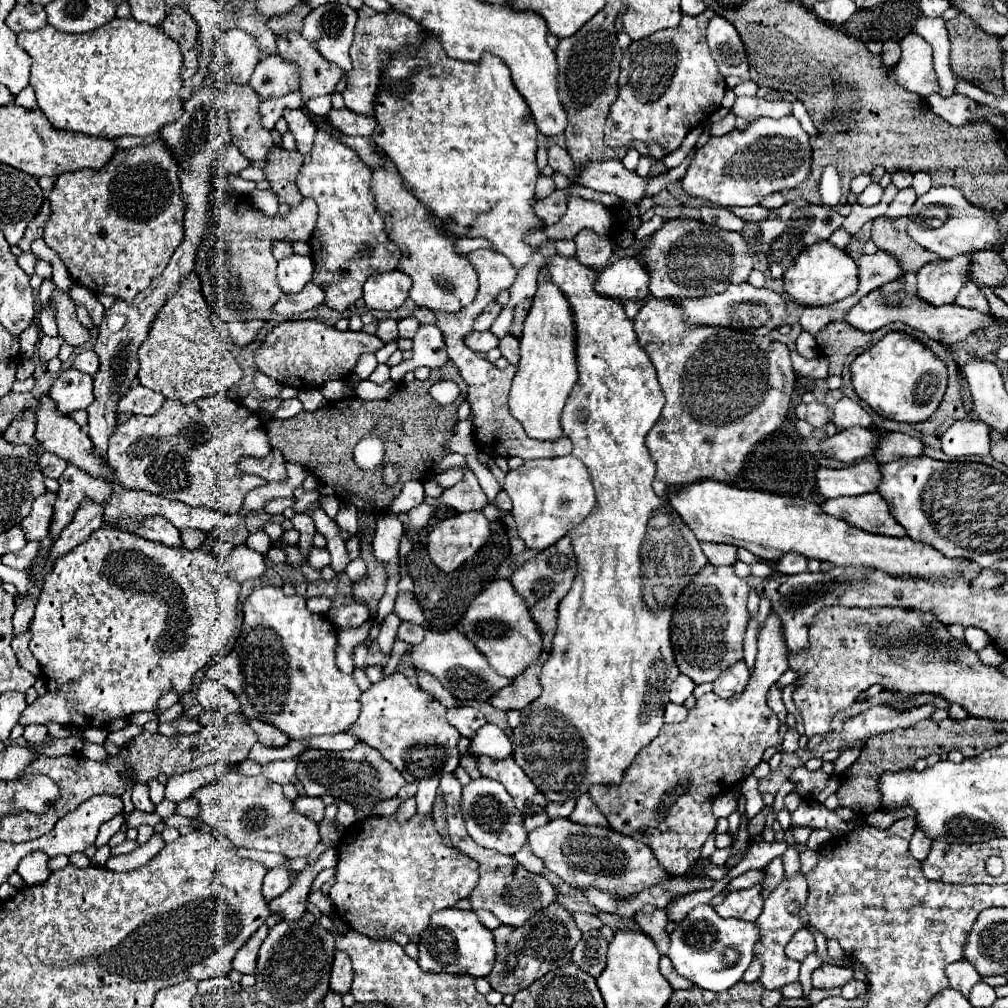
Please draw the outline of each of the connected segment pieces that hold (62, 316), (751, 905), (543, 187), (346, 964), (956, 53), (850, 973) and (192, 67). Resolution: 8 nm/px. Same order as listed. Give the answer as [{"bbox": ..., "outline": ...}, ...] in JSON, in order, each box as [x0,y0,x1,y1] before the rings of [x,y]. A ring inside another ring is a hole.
[{"bbox":[52,290,92,346],"outline":[[[56,290],[52,294],[52,304],[56,308],[56,322],[58,322],[58,334],[72,346],[84,346],[92,332],[76,318],[74,302],[70,296],[66,296],[62,290]]]},{"bbox":[714,884,764,920],"outline":[[[756,884],[746,890],[732,892],[724,898],[722,904],[714,906],[720,918],[740,918],[740,920],[756,920],[762,912],[764,900],[760,898],[762,884]]]},{"bbox":[536,176,554,198],"outline":[[[540,176],[536,182],[536,198],[546,198],[554,190],[554,180],[550,176]]]},{"bbox":[330,950,352,994],"outline":[[[336,950],[334,962],[332,962],[332,976],[330,976],[330,988],[338,994],[348,992],[352,986],[352,960],[344,950]]]},{"bbox":[948,12,1004,96],"outline":[[[964,12],[958,14],[954,20],[948,20],[948,30],[950,30],[950,42],[952,42],[952,50],[950,50],[950,66],[954,70],[954,74],[958,78],[964,80],[976,80],[980,86],[984,86],[984,90],[1002,96],[1004,94],[1004,86],[1000,82],[1000,64],[1002,64],[1002,38],[992,36],[984,30],[980,30],[980,26],[966,16]],[[994,70],[994,76],[988,76],[988,72]]]},{"bbox":[812,964,854,990],"outline":[[[822,964],[820,968],[816,968],[812,972],[812,984],[816,988],[826,988],[826,990],[842,988],[852,978],[854,978],[854,970],[852,968],[832,966],[832,964]]]},{"bbox":[160,6,198,80],"outline":[[[174,6],[168,10],[166,14],[166,20],[160,24],[160,28],[172,38],[178,42],[180,50],[182,50],[182,56],[184,56],[184,72],[182,72],[182,78],[188,80],[192,78],[196,72],[198,72],[198,26],[194,22],[194,18],[190,18],[190,14],[180,8],[180,6]]]}]

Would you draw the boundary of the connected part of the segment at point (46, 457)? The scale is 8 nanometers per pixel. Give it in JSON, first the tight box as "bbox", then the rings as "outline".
{"bbox":[38,452,66,480],"outline":[[[44,452],[38,462],[40,462],[46,478],[54,478],[54,480],[58,480],[66,468],[66,462],[62,458],[56,458],[56,454],[48,454],[48,452]]]}

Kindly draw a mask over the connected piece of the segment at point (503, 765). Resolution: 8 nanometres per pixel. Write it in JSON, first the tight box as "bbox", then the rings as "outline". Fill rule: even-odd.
{"bbox":[478,756,550,832],"outline":[[[480,756],[478,768],[482,776],[494,778],[504,784],[508,794],[514,798],[516,808],[520,810],[520,814],[524,814],[524,828],[528,832],[532,832],[534,828],[550,820],[548,814],[544,814],[548,800],[544,798],[544,794],[540,794],[540,790],[536,790],[536,784],[516,764],[514,756],[508,756],[502,760]]]}

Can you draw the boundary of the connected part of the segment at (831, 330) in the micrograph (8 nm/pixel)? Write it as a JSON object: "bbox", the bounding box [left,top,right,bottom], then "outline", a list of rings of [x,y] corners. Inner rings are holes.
{"bbox":[814,322,870,376],"outline":[[[830,322],[820,334],[814,334],[820,354],[830,362],[830,374],[840,376],[844,370],[846,356],[870,342],[870,334],[852,328],[846,322]]]}

